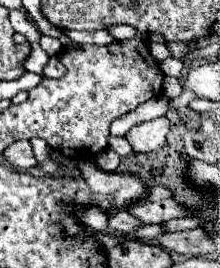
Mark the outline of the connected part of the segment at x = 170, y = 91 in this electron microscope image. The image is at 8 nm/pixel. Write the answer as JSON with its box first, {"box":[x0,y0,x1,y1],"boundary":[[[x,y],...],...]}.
{"box":[162,76,183,99],"boundary":[[[165,76],[162,84],[163,93],[169,99],[173,99],[182,93],[183,87],[175,77]]]}

